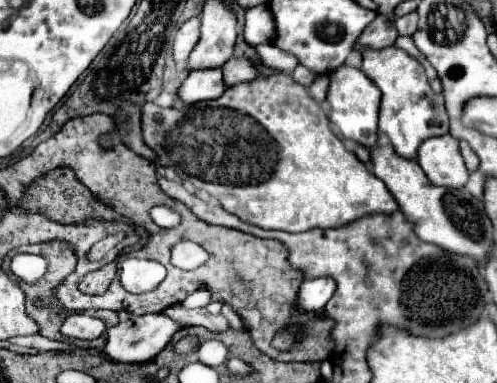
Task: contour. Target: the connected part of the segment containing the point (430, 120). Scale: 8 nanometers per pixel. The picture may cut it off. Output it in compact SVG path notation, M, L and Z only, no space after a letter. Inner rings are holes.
M384 47L382 51L368 51L362 53L362 71L376 83L382 91L382 107L380 107L380 131L388 137L394 151L402 157L416 159L416 151L424 139L434 135L448 133L448 113L444 107L444 97L434 93L428 85L428 77L424 67L412 59L406 51L398 47Z

